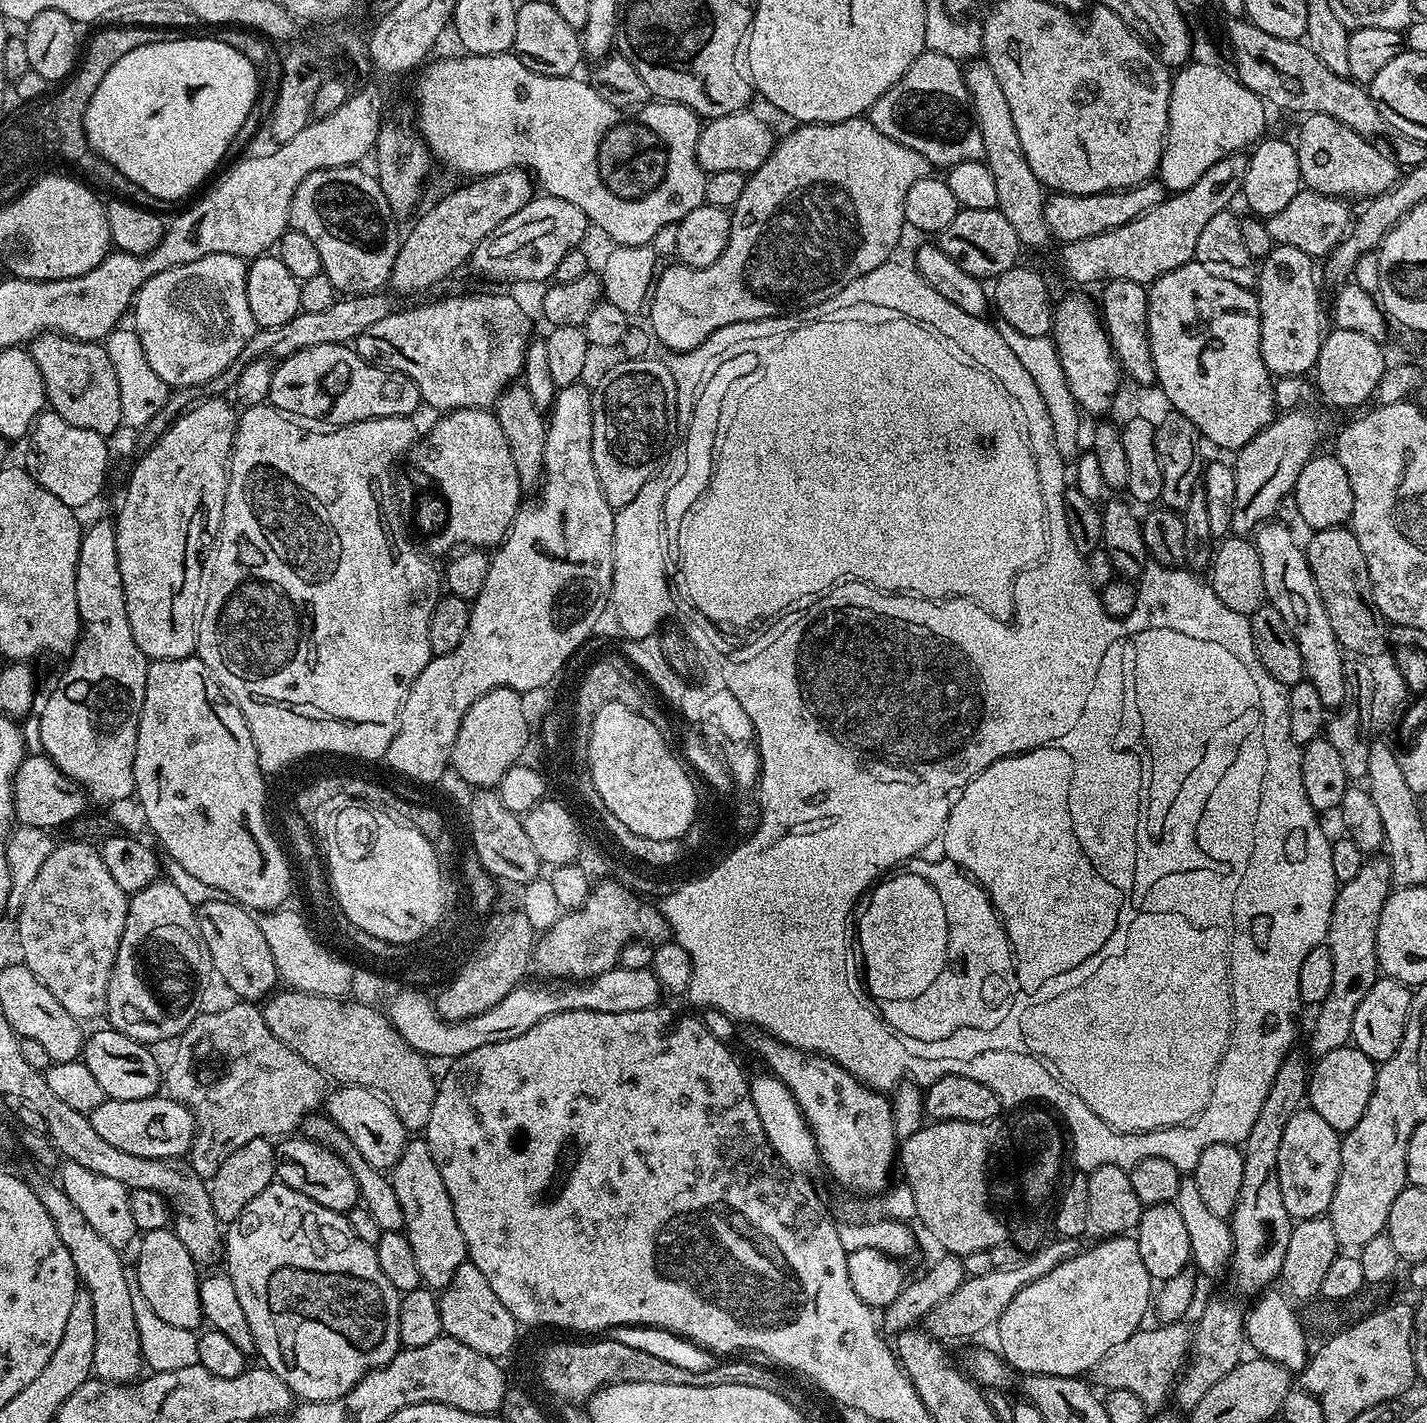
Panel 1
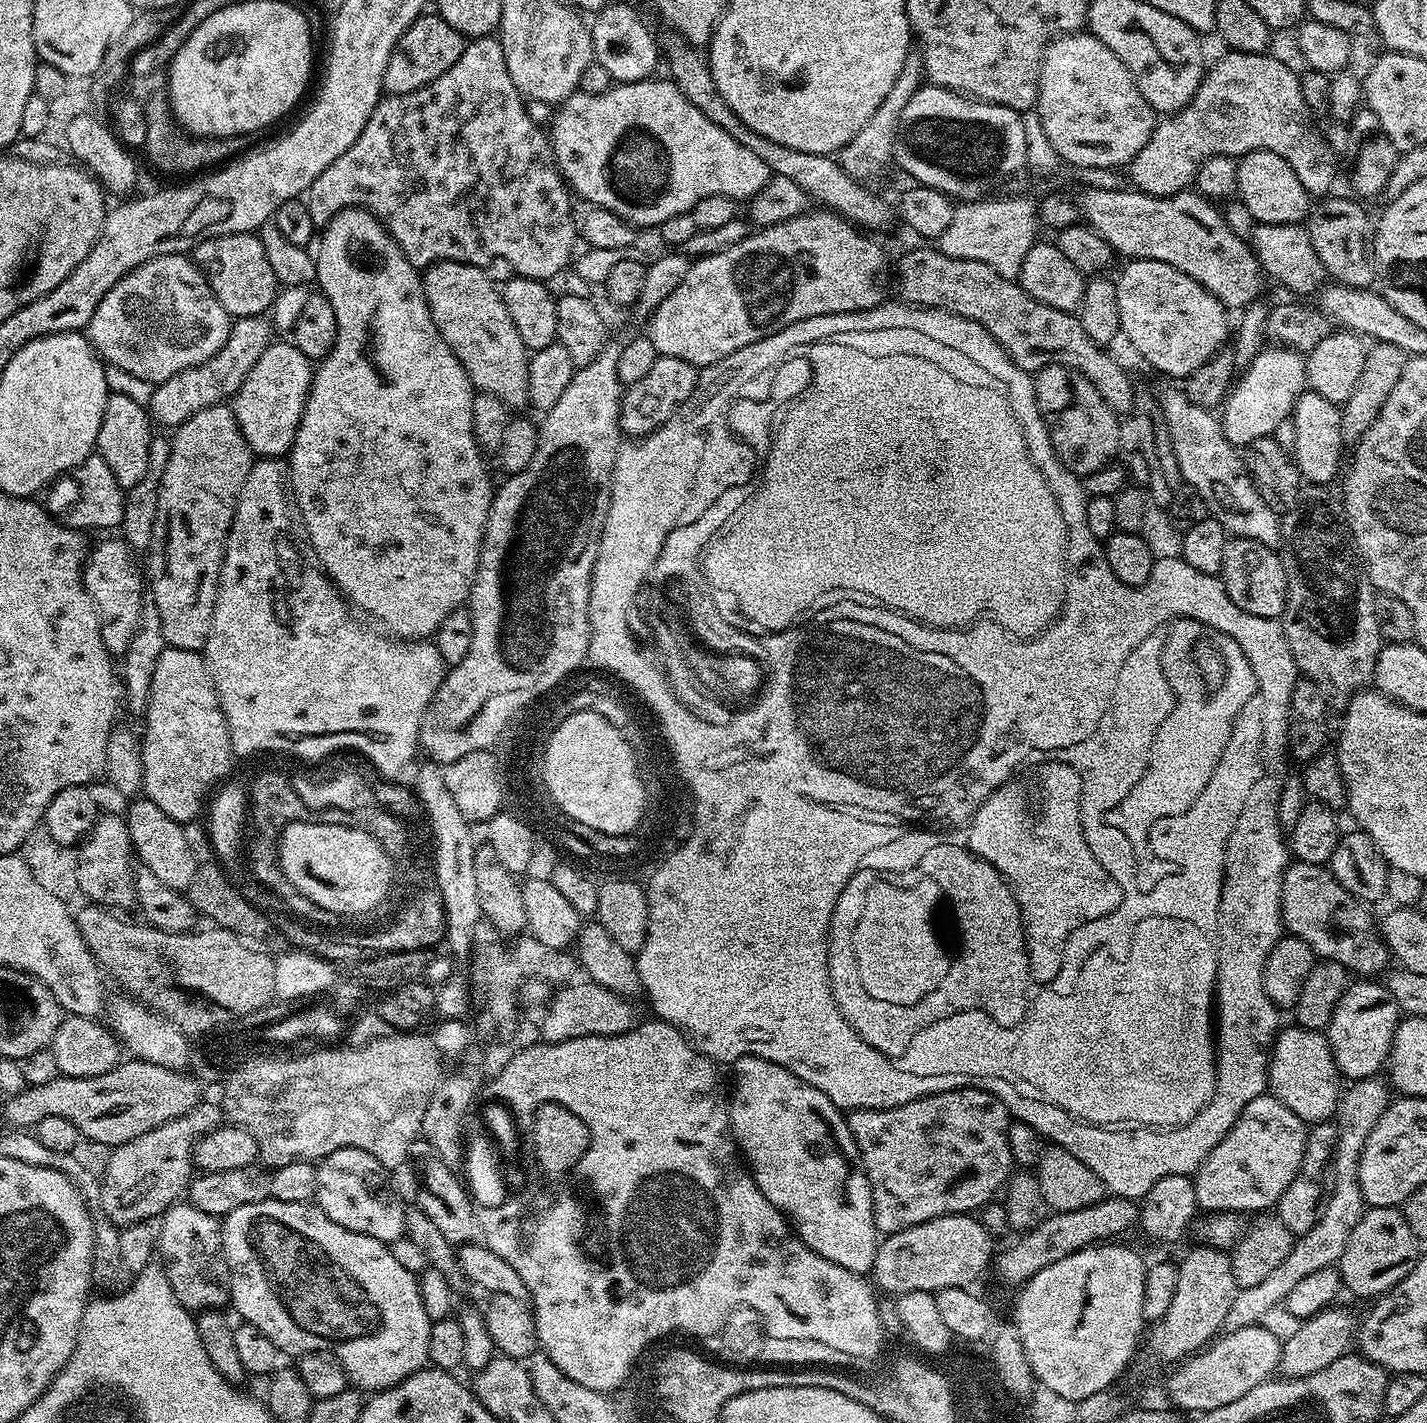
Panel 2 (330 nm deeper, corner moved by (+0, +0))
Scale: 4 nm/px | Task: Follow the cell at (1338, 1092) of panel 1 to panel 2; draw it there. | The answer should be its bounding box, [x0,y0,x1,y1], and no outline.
[1268,1026,1342,1126]

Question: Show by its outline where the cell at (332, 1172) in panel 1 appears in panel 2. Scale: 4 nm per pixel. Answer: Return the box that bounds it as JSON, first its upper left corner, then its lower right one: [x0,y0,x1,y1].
[314,1150,406,1246]

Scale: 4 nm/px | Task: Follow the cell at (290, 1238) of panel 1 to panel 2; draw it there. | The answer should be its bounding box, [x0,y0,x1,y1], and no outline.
[222,1199,432,1394]

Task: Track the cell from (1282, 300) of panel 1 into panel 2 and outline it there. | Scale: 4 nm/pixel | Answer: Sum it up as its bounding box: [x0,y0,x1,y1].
[1218,346,1308,449]

